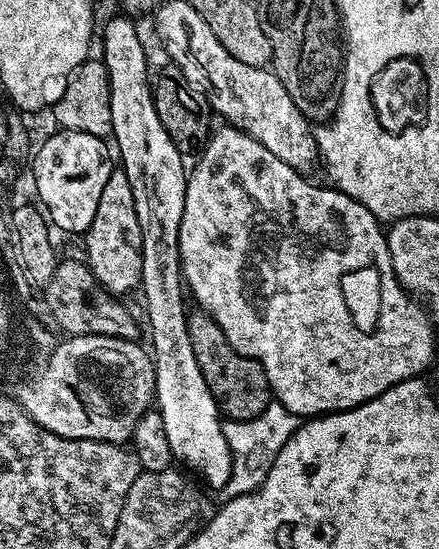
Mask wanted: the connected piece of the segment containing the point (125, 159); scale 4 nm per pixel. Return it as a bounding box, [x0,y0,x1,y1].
[100,17,232,492]

